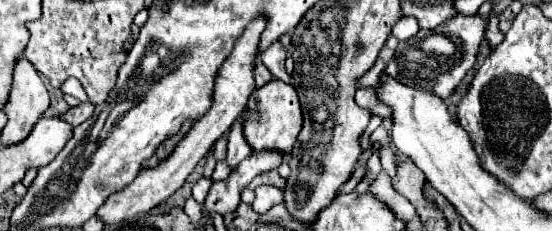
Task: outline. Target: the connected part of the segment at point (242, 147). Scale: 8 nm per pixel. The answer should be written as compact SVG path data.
M235 120L235 124L231 126L231 134L229 134L229 146L227 146L227 164L231 170L237 168L237 164L245 158L249 158L253 154L253 150L249 148L249 144L245 144L245 138L241 136L241 120Z

